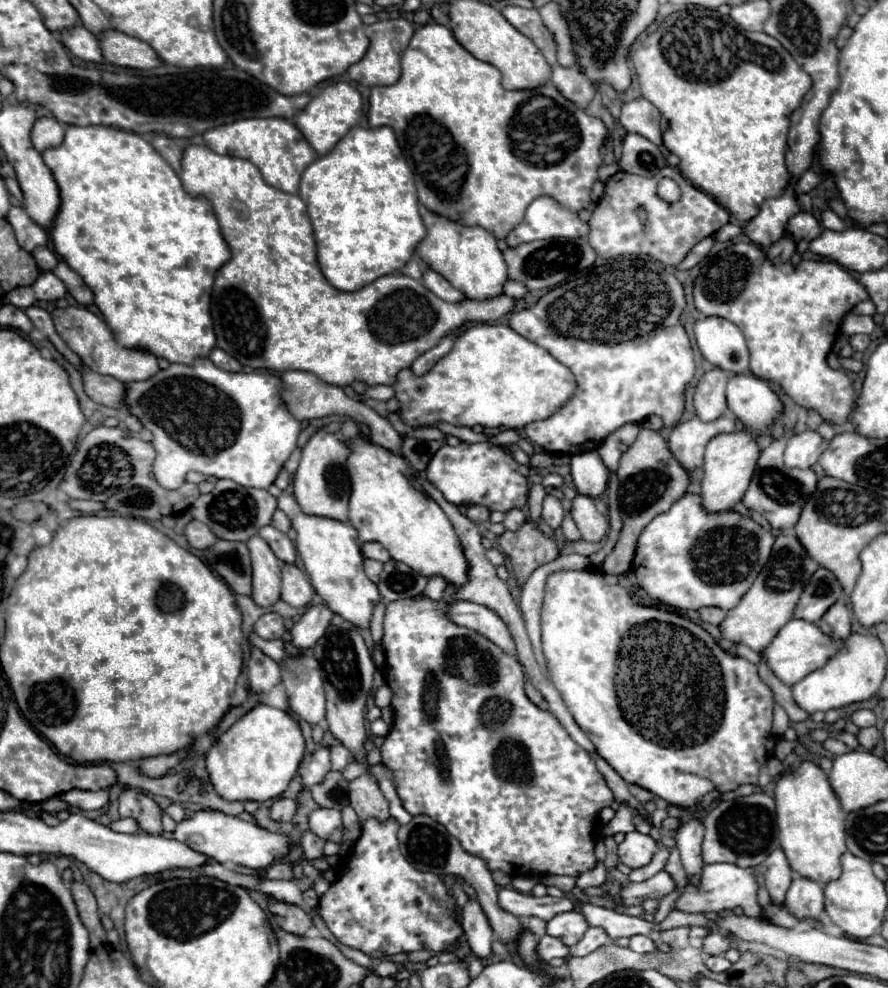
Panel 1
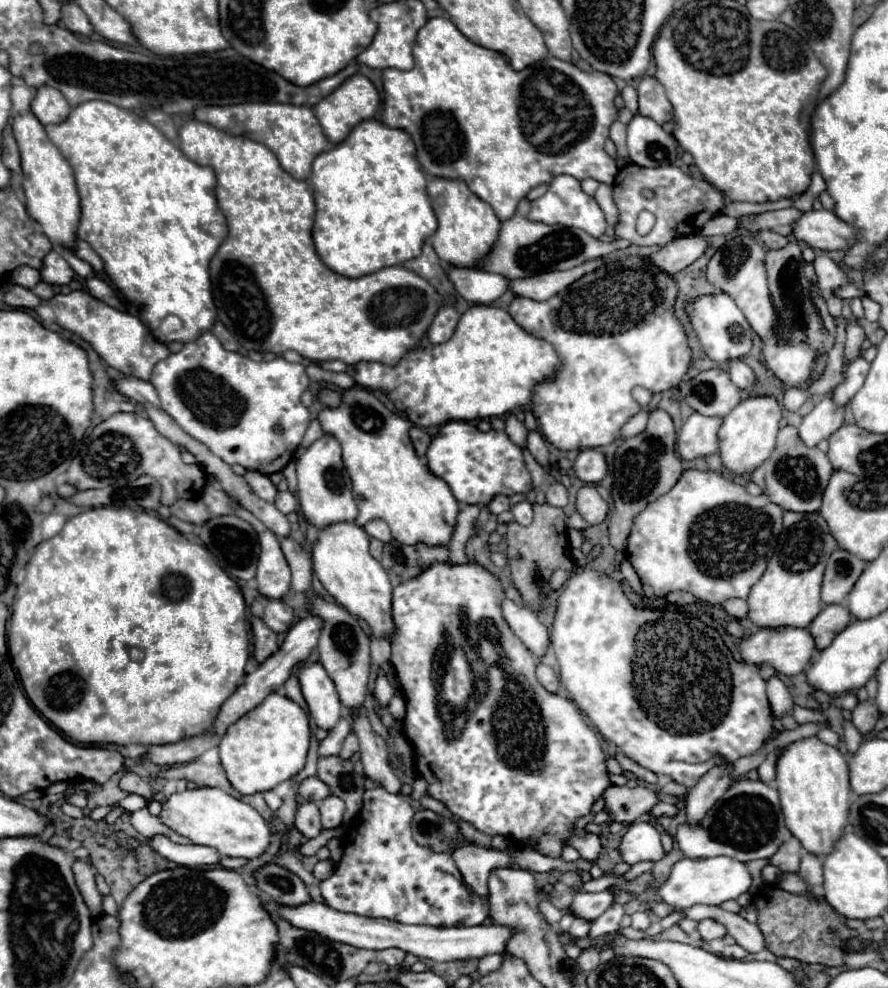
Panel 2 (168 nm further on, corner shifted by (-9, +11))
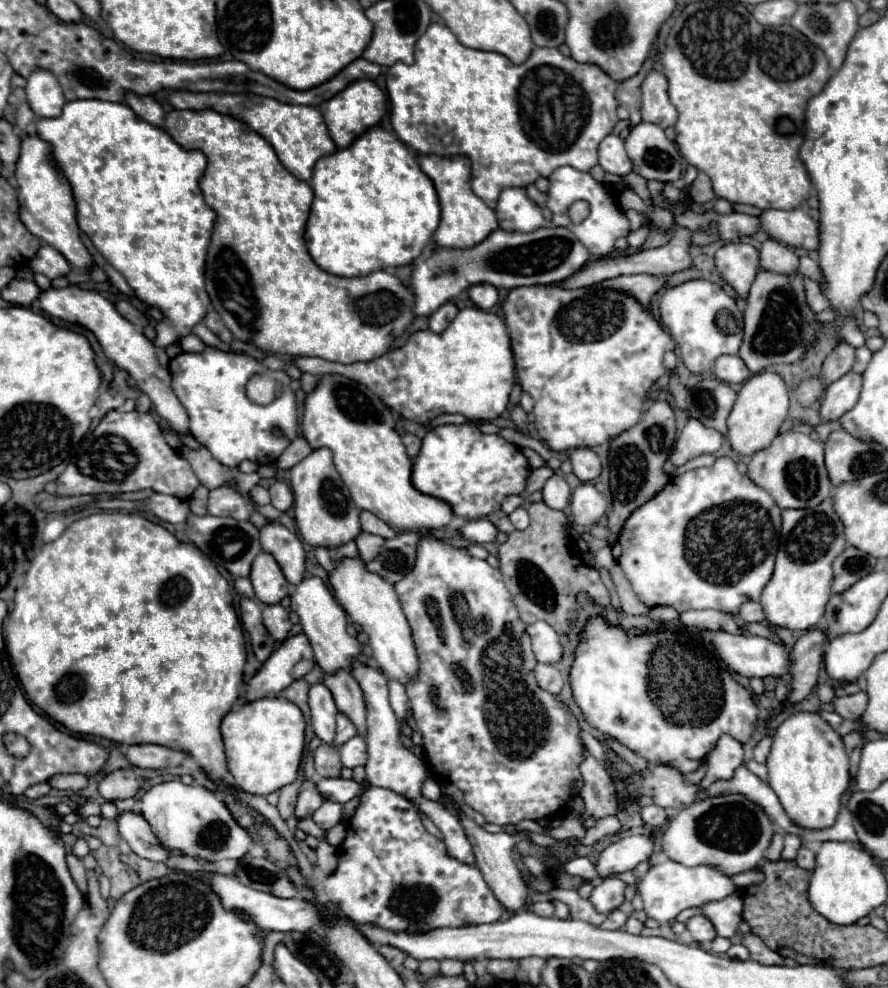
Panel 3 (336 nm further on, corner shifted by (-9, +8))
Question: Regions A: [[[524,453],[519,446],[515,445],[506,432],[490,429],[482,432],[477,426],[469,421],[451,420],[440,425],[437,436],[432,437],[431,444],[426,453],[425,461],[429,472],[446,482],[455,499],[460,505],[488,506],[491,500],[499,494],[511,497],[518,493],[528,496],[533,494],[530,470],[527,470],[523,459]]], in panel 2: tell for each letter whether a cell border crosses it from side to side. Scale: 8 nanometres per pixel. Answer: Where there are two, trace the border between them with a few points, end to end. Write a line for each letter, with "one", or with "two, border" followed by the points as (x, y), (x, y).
A: one

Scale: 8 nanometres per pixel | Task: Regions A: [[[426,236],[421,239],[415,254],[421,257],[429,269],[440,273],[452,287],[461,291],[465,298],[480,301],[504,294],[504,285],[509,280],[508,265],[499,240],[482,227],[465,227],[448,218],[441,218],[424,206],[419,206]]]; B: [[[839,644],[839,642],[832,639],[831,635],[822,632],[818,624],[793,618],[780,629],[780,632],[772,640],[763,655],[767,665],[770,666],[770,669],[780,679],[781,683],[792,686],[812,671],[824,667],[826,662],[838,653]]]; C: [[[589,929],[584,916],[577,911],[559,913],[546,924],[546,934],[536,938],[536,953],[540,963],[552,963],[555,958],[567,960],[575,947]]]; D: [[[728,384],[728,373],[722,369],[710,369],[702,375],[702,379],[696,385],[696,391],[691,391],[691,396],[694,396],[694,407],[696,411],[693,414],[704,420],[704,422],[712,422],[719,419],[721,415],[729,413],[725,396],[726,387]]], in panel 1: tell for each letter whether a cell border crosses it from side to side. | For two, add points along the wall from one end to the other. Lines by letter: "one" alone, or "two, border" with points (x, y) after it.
A: one
B: one
C: two, border (546, 934), (555, 936), (571, 948)
D: one

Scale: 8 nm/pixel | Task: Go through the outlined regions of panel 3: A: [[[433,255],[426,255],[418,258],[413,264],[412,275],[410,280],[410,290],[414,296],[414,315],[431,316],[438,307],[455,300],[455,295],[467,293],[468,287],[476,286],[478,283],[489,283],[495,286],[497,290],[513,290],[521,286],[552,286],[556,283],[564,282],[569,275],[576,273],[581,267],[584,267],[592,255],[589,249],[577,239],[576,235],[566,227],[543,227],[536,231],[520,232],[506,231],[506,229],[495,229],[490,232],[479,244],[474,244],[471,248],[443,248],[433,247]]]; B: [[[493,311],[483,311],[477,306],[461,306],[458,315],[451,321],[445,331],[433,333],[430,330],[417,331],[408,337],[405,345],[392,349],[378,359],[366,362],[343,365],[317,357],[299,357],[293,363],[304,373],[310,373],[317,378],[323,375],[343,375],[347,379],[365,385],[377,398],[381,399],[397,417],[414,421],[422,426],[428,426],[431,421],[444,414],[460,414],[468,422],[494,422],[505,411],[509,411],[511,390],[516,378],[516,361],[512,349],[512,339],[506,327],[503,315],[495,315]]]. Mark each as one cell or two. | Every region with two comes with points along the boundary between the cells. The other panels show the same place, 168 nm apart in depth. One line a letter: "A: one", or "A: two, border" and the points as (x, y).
A: one
B: one

